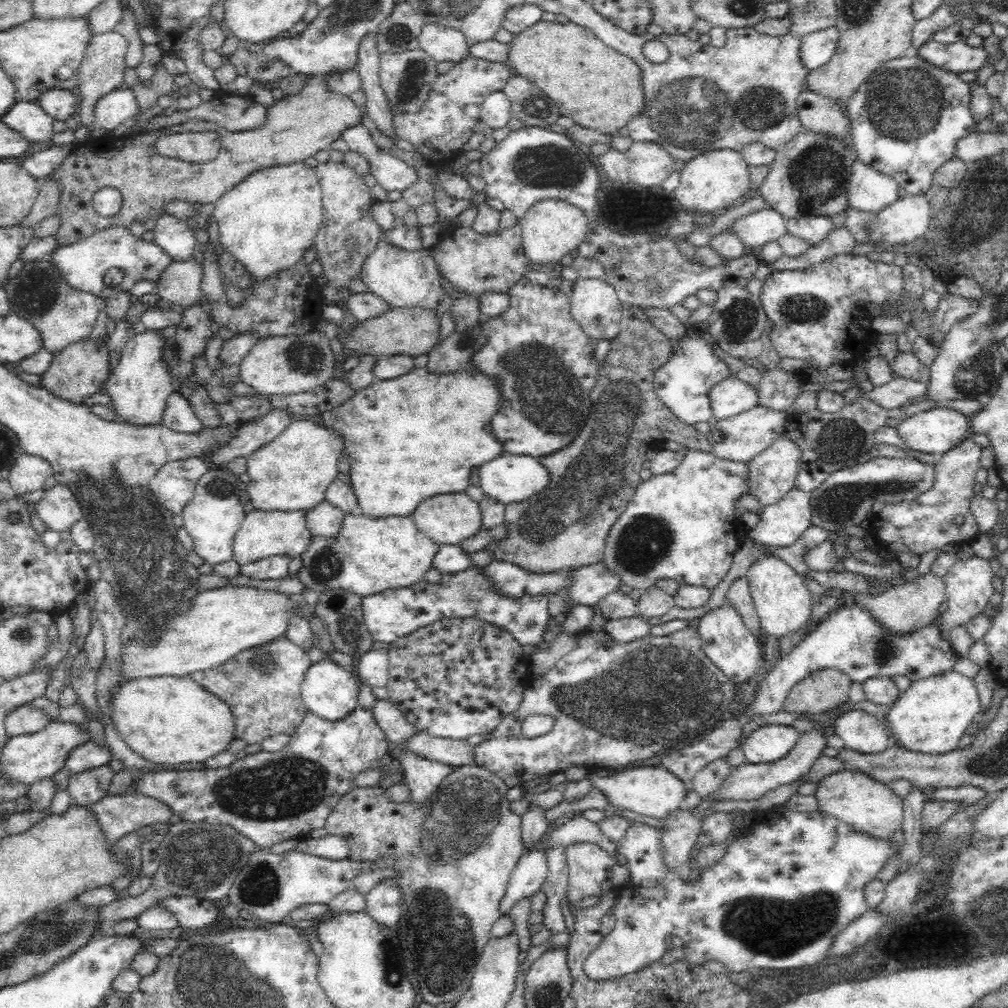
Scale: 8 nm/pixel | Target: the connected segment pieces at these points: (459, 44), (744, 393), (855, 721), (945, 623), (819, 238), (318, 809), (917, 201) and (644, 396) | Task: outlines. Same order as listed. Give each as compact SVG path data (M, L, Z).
M424 23L417 40L419 47L437 63L452 61L459 63L469 55L469 42L464 33L454 27L436 23Z
M730 375L709 390L713 417L717 420L734 417L758 405L759 391L755 386Z
M864 710L838 715L834 728L835 734L844 740L845 748L862 754L878 754L890 746L884 723Z
M968 556L967 560L958 559L958 562L948 569L943 576L948 608L944 614L940 613L934 619L934 625L942 631L942 638L949 638L952 628L965 626L974 616L984 613L990 596L995 592L992 578L994 578L992 566L985 558Z
M806 216L800 219L786 219L787 233L801 238L811 245L822 242L835 228L828 216Z
M356 707L350 714L347 714L344 718L337 721L329 721L318 715L306 711L304 720L300 723L300 726L290 735L290 742L285 746L283 750L279 752L267 752L266 750L260 750L256 754L248 754L242 760L234 760L230 766L224 766L222 768L212 769L209 767L202 768L202 770L166 770L158 772L148 772L142 775L129 790L128 793L138 794L138 795L148 795L154 799L158 799L161 803L166 804L166 807L172 809L172 814L177 814L181 817L182 821L190 822L200 822L207 821L210 824L227 824L243 834L246 838L255 842L259 848L268 849L273 844L278 844L283 840L294 839L299 834L303 835L305 833L310 833L316 828L322 828L325 826L326 819L328 815L332 812L333 808L338 804L347 792L350 792L353 788L356 788L356 783L354 783L354 778L357 778L358 774L361 774L367 769L379 769L382 763L389 758L390 752L388 750L388 739L385 732L378 726L376 719L374 718L374 713L372 709L362 709L361 707Z
M901 194L899 200L886 206L878 213L863 212L846 208L846 222L844 228L848 229L856 244L861 242L888 242L888 244L902 244L907 246L913 240L920 238L929 228L931 218L930 202L924 195Z
M625 305L620 321L620 332L614 338L611 338L609 342L610 351L606 354L605 361L599 365L597 381L592 392L590 392L592 408L588 413L588 418L586 418L586 424L584 424L582 431L572 439L572 442L568 447L562 447L560 450L557 450L548 456L538 458L550 473L549 485L546 486L542 492L537 492L533 497L526 498L525 501L513 502L512 505L506 505L503 524L508 529L509 533L506 535L505 539L492 542L483 548L483 550L486 550L486 552L492 555L494 561L512 563L528 572L537 572L538 574L546 574L546 572L554 570L578 568L581 566L588 566L588 564L594 564L594 562L602 560L608 531L614 522L616 522L616 519L624 512L624 509L628 502L630 502L632 496L634 496L638 485L641 483L639 474L642 470L642 463L650 458L650 455L654 450L659 449L667 440L675 440L681 447L712 453L712 445L706 438L707 434L696 431L692 425L685 425L682 423L675 414L659 400L653 389L655 373L658 368L670 358L673 353L675 341L668 338L664 333L659 332L652 322L650 322L650 319L646 317L644 308L639 307L638 305Z

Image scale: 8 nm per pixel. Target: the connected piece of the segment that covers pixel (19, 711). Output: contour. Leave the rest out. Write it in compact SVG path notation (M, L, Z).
M29 704L10 710L5 718L6 734L15 737L19 734L34 734L42 730L50 721L42 709Z

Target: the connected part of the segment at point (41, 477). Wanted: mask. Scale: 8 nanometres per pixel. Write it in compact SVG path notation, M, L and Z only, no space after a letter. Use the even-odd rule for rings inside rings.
M22 453L10 470L8 480L16 495L42 488L45 480L52 476L53 468L42 457Z

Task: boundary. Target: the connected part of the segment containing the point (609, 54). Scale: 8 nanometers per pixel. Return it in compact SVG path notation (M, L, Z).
M538 21L528 26L509 42L507 58L518 75L534 82L558 105L560 114L580 126L608 136L618 134L643 109L640 67L603 43L590 29L572 21Z

